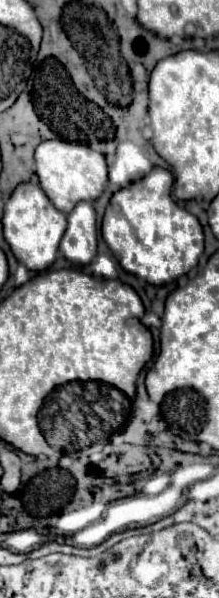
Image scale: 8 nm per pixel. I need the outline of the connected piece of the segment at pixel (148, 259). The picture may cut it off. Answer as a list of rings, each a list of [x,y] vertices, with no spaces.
[[[153,168],[145,178],[133,182],[133,186],[113,194],[101,222],[103,240],[109,244],[121,268],[155,286],[187,274],[203,254],[203,228],[191,212],[173,202],[171,186],[173,174],[165,168]]]

